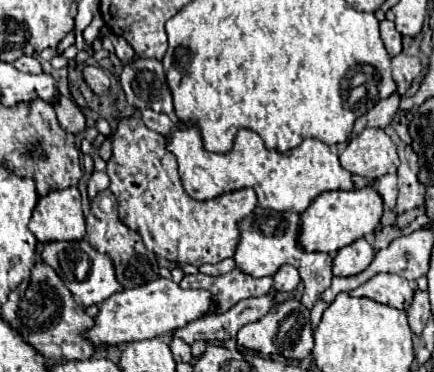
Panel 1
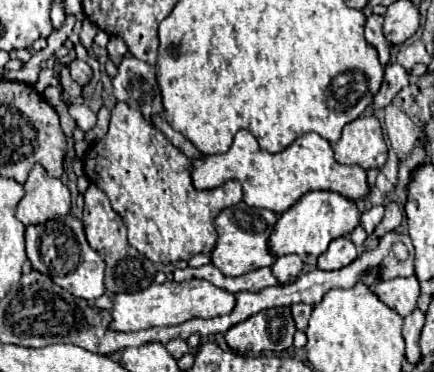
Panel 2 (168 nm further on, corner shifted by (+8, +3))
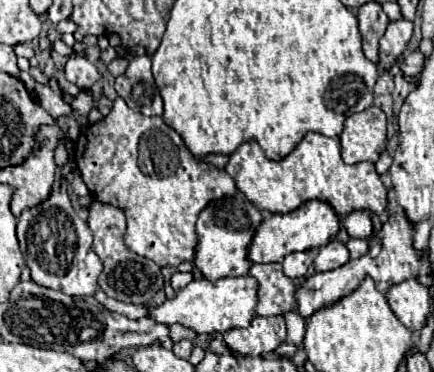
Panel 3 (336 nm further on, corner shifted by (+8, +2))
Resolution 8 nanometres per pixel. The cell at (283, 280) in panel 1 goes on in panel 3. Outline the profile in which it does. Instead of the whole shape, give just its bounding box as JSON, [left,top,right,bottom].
[284,253,312,279]

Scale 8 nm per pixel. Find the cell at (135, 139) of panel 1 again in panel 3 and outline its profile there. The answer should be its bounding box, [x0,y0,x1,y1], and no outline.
[74,97,238,267]

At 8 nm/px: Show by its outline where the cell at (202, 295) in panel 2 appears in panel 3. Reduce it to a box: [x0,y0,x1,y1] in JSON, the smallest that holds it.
[150,275,258,333]

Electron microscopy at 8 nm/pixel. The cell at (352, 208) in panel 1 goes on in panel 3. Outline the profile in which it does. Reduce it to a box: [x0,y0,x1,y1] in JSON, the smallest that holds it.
[248,201,340,263]

